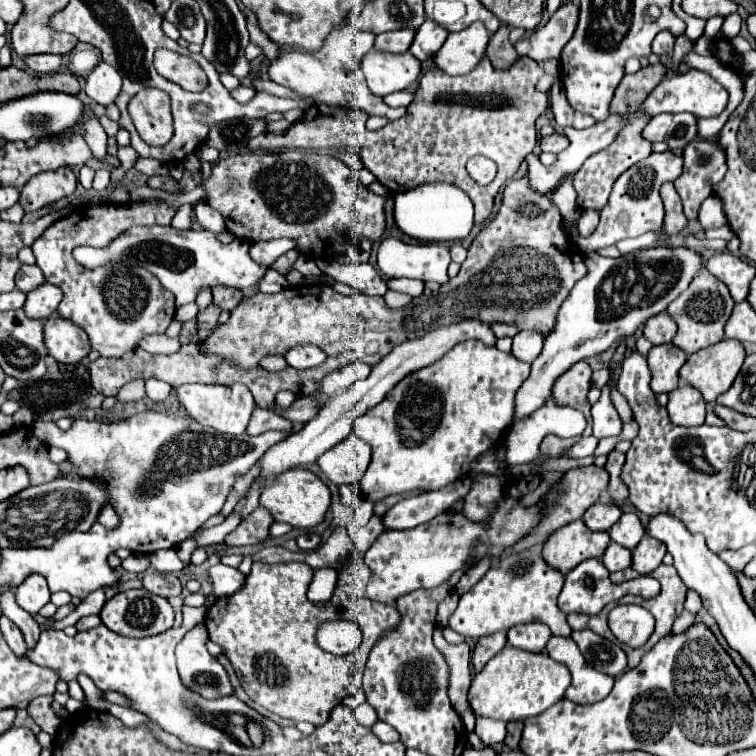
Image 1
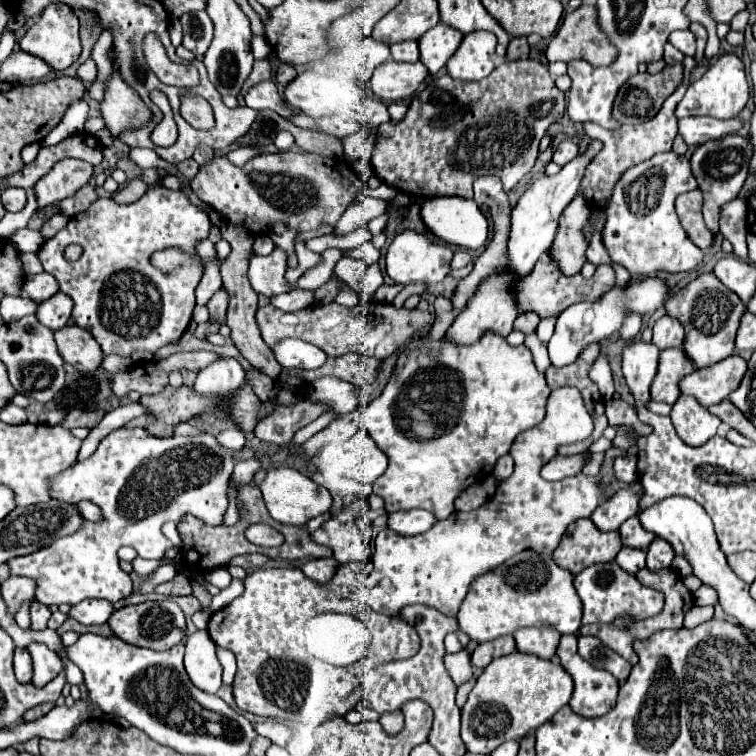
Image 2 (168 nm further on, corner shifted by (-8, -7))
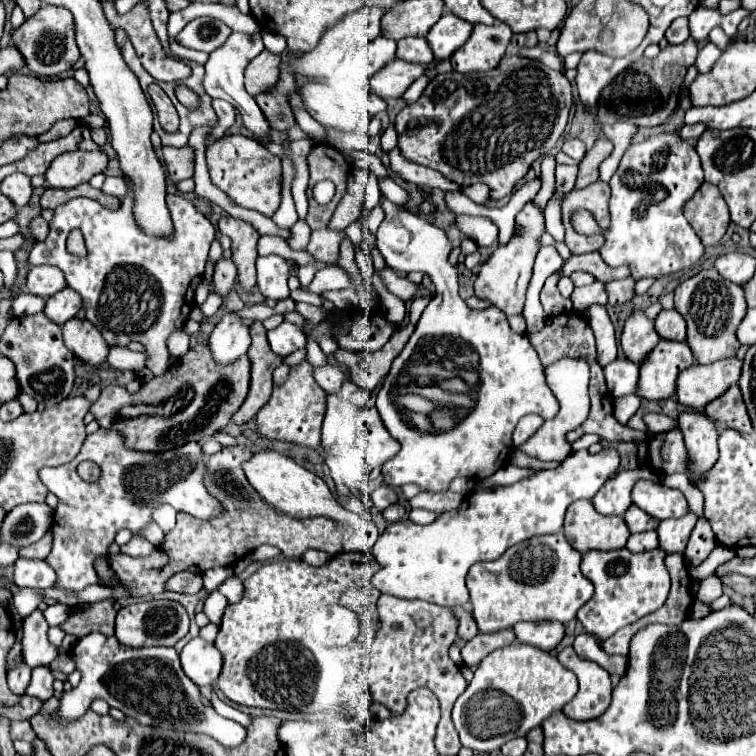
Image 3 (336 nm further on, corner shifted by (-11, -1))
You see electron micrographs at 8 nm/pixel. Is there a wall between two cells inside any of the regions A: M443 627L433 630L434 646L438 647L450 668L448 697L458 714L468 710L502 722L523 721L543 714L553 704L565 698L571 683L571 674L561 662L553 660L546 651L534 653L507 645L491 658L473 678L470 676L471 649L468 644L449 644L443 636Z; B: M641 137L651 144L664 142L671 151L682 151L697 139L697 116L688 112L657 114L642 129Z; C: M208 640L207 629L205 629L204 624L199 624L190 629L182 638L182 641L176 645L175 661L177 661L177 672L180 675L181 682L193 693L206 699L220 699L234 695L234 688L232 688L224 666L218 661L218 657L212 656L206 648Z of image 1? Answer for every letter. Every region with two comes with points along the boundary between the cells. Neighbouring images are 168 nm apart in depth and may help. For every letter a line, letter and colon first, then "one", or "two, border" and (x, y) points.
A: two, border (473, 678), (467, 692), (467, 699), (471, 708)
B: one
C: one

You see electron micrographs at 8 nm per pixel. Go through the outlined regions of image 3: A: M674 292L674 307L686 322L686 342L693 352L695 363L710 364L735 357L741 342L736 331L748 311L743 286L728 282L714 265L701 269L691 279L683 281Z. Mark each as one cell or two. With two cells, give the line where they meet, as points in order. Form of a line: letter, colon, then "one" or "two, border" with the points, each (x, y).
A: one

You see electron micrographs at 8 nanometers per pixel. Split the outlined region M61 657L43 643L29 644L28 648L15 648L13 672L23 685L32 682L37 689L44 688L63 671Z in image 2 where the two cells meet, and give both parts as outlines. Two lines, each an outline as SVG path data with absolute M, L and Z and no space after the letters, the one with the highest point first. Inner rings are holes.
M43 643L29 644L26 650L33 659L32 685L37 689L44 688L52 679L58 677L64 670L61 657L52 652Z
M15 648L13 654L13 672L18 683L23 685L31 683L33 676L33 659L25 648Z

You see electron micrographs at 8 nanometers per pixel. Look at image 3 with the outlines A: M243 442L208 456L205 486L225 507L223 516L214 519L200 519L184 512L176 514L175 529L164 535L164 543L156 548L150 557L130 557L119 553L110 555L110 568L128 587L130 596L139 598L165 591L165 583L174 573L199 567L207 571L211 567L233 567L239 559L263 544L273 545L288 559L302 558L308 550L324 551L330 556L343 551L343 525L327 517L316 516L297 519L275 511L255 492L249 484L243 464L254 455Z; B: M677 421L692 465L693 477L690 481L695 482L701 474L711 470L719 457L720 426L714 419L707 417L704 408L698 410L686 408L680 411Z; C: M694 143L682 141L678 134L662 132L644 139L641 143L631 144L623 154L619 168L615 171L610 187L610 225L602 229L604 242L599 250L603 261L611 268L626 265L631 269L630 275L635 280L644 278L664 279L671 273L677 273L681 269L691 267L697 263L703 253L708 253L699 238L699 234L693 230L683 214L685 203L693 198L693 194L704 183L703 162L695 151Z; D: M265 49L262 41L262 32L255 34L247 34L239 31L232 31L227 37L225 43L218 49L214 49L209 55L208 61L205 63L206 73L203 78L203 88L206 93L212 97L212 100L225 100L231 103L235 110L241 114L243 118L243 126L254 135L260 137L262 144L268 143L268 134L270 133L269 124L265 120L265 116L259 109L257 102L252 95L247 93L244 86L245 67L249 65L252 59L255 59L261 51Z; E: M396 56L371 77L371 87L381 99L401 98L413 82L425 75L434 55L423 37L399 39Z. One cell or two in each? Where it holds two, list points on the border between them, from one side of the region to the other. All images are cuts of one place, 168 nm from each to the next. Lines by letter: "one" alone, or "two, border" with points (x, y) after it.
A: one
B: one
C: one
D: one
E: two, border (396, 56), (411, 62), (426, 67)

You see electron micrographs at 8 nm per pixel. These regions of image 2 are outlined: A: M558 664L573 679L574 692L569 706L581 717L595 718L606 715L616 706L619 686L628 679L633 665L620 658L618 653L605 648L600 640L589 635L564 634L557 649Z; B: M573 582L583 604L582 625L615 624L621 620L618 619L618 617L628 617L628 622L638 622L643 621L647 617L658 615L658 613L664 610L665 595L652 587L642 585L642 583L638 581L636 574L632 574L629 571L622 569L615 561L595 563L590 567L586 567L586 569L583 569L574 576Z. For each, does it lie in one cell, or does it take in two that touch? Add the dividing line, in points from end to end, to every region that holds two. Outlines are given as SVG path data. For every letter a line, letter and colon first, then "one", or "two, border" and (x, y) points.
A: two, border (578, 637), (576, 640), (577, 652), (594, 666), (607, 670), (620, 684)
B: one

